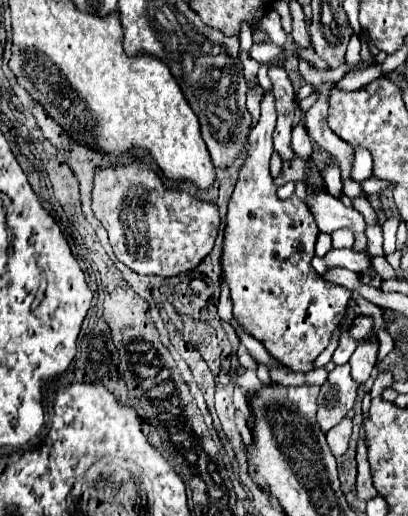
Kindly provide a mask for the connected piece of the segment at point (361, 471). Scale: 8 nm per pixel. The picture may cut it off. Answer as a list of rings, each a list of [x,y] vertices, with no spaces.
[[[360,438],[358,440],[358,480],[356,480],[356,492],[360,500],[370,500],[374,498],[378,492],[372,484],[372,472],[370,472],[370,464],[368,464],[368,450],[366,450],[366,442]]]

